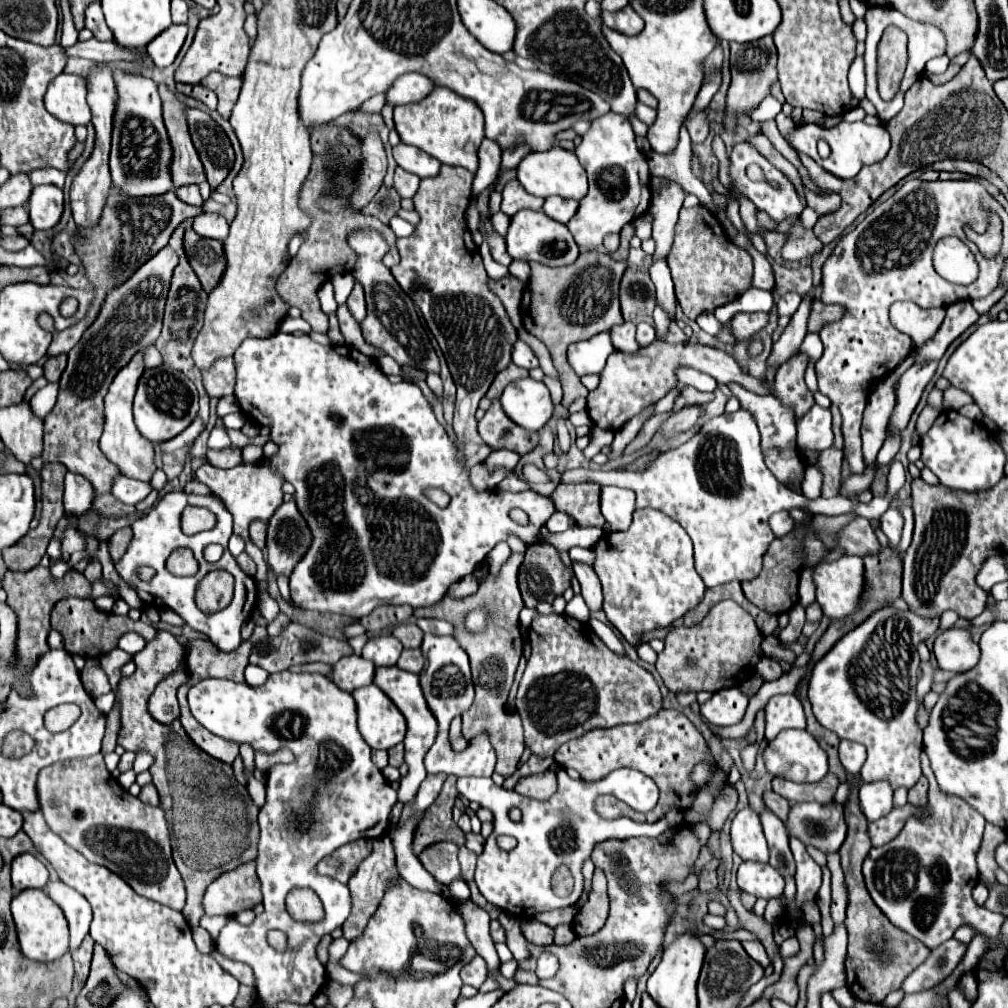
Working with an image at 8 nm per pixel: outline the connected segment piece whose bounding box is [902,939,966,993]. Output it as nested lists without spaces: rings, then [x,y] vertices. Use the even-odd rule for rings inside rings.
[[[950,939],[950,941],[942,943],[940,947],[932,949],[930,957],[916,971],[912,971],[906,977],[906,981],[902,983],[902,991],[918,993],[918,991],[936,987],[956,969],[956,965],[962,961],[964,953],[966,953],[966,945],[956,939]]]

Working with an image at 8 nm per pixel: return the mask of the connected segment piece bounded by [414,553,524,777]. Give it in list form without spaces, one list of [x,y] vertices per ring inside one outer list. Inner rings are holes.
[[[512,553],[496,575],[486,571],[486,575],[480,581],[478,591],[474,595],[470,595],[470,597],[454,599],[454,597],[446,595],[440,603],[414,611],[416,617],[444,619],[444,621],[454,625],[454,639],[460,643],[460,647],[470,657],[472,679],[474,679],[474,687],[476,687],[476,699],[472,703],[472,707],[462,715],[462,735],[472,737],[472,735],[486,733],[492,747],[494,747],[494,751],[496,751],[496,755],[498,755],[496,773],[500,773],[504,777],[510,777],[516,771],[518,761],[520,761],[522,751],[524,751],[524,735],[522,735],[524,729],[522,729],[520,715],[510,713],[506,709],[508,691],[512,687],[514,673],[516,673],[518,661],[520,661],[523,654],[524,642],[519,613],[520,609],[524,607],[524,603],[522,603],[520,589],[518,589],[518,567],[520,567],[522,559],[524,559],[522,553]],[[480,605],[490,607],[494,611],[494,619],[490,621],[490,627],[486,629],[486,633],[472,635],[464,627],[464,615],[468,613],[468,609],[474,609],[474,607],[480,607]]]

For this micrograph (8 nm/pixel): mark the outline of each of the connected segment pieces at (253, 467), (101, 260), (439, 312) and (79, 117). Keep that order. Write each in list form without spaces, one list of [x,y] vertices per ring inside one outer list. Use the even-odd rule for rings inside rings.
[[[262,459],[262,461],[256,461],[256,463],[238,465],[238,467],[234,467],[234,469],[218,469],[218,467],[214,467],[214,465],[210,465],[210,463],[206,461],[206,463],[194,473],[192,479],[204,483],[204,485],[212,491],[212,495],[216,495],[216,497],[226,505],[226,509],[232,513],[232,517],[234,517],[234,535],[240,535],[240,537],[246,541],[246,553],[248,553],[248,555],[254,559],[254,563],[258,565],[258,573],[256,573],[258,589],[260,589],[260,591],[266,591],[268,565],[266,565],[266,561],[264,561],[262,551],[250,541],[250,537],[248,537],[248,525],[250,525],[254,519],[262,519],[264,523],[268,523],[268,519],[272,517],[272,513],[276,511],[276,507],[282,503],[282,497],[284,497],[284,491],[282,491],[284,477],[280,477],[280,473],[270,467],[270,461],[268,461],[268,459]]]
[[[168,191],[160,197],[124,197],[118,193],[110,193],[106,207],[102,211],[100,223],[96,229],[80,231],[80,243],[76,245],[78,255],[82,257],[82,265],[86,269],[88,279],[94,283],[96,301],[88,309],[88,317],[80,323],[76,323],[70,329],[64,329],[56,333],[48,347],[48,357],[56,357],[60,353],[68,353],[82,337],[84,329],[96,319],[100,305],[104,303],[104,297],[108,289],[124,283],[140,265],[144,265],[148,259],[152,259],[162,247],[168,245],[168,239],[172,231],[188,217],[196,217],[202,213],[200,207],[192,207],[176,197],[174,191]]]
[[[442,165],[436,177],[420,181],[414,195],[420,223],[412,237],[398,239],[400,263],[390,269],[400,287],[418,303],[448,361],[458,387],[454,431],[460,443],[458,451],[468,467],[484,461],[492,453],[492,447],[484,445],[478,435],[476,409],[494,377],[510,365],[510,353],[518,339],[500,297],[488,287],[488,273],[482,265],[478,245],[472,241],[464,221],[464,211],[472,197],[472,179],[474,173],[464,167]]]
[[[60,73],[56,79],[50,81],[44,105],[60,121],[72,125],[88,125],[92,113],[86,103],[86,93],[88,93],[88,81],[84,77]]]

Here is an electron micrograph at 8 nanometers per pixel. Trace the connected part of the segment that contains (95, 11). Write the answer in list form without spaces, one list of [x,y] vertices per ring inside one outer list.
[[[98,1],[90,3],[86,9],[86,29],[90,29],[94,33],[94,37],[100,41],[112,41],[114,39],[112,31],[108,29],[108,25],[104,21],[104,15],[102,15]]]

